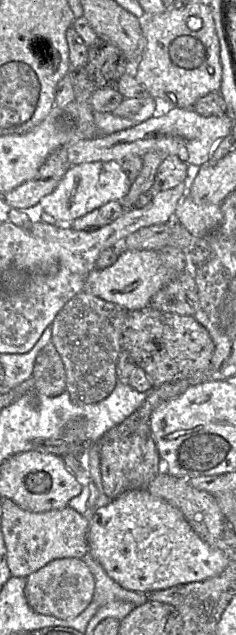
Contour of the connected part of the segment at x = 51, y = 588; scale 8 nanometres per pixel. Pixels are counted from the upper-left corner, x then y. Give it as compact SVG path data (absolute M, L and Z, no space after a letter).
M61 558L49 562L26 577L25 596L34 611L69 619L75 618L89 606L94 590L94 577L82 558Z

